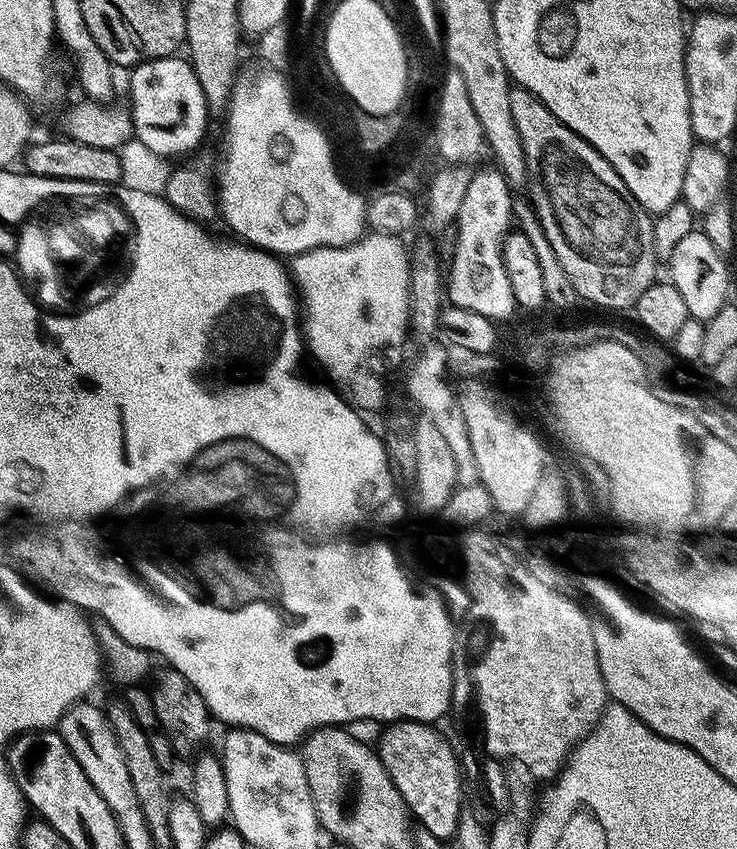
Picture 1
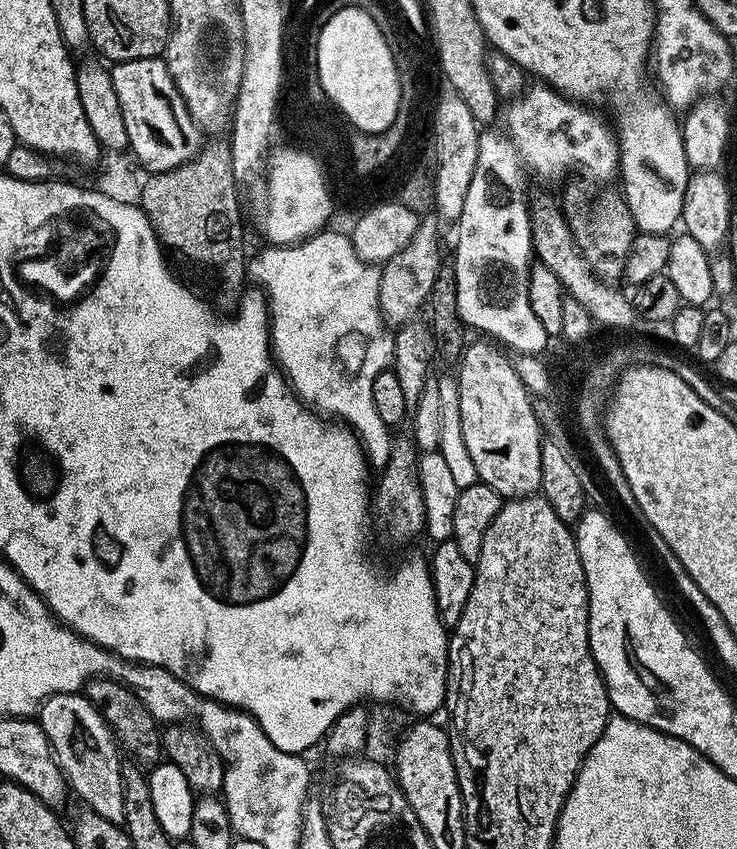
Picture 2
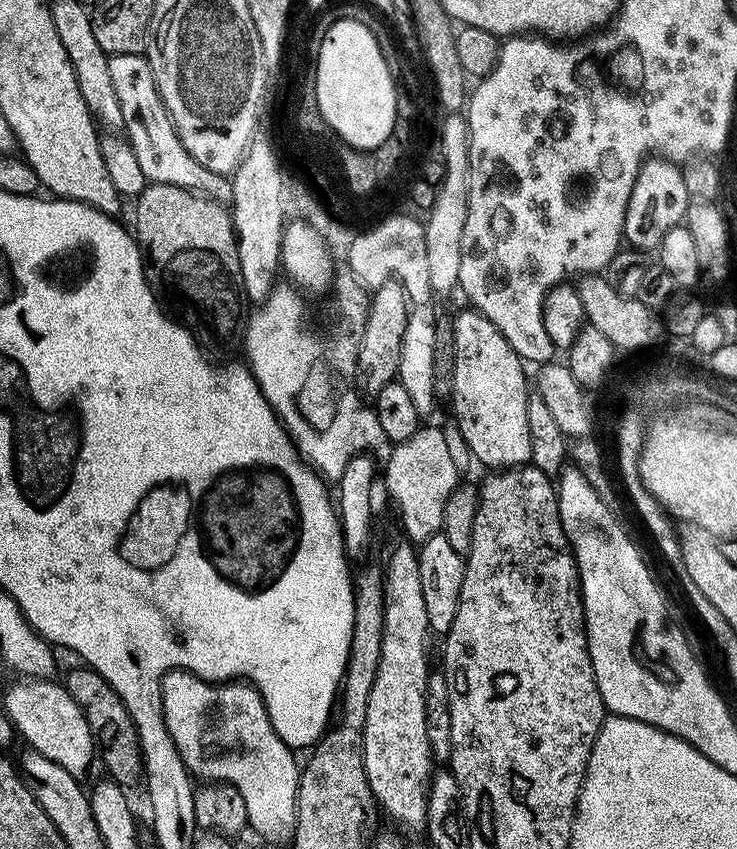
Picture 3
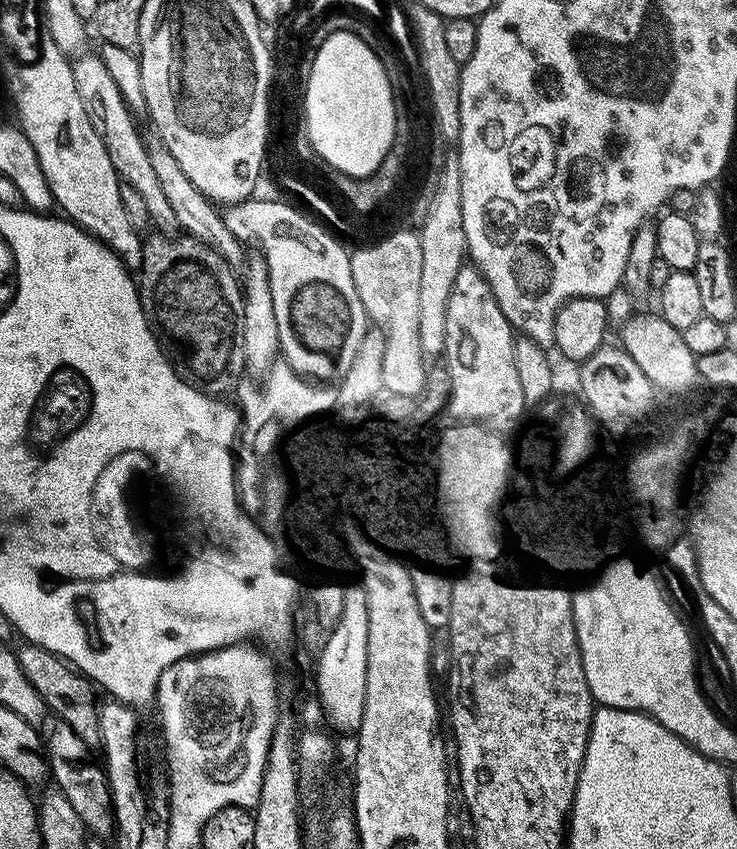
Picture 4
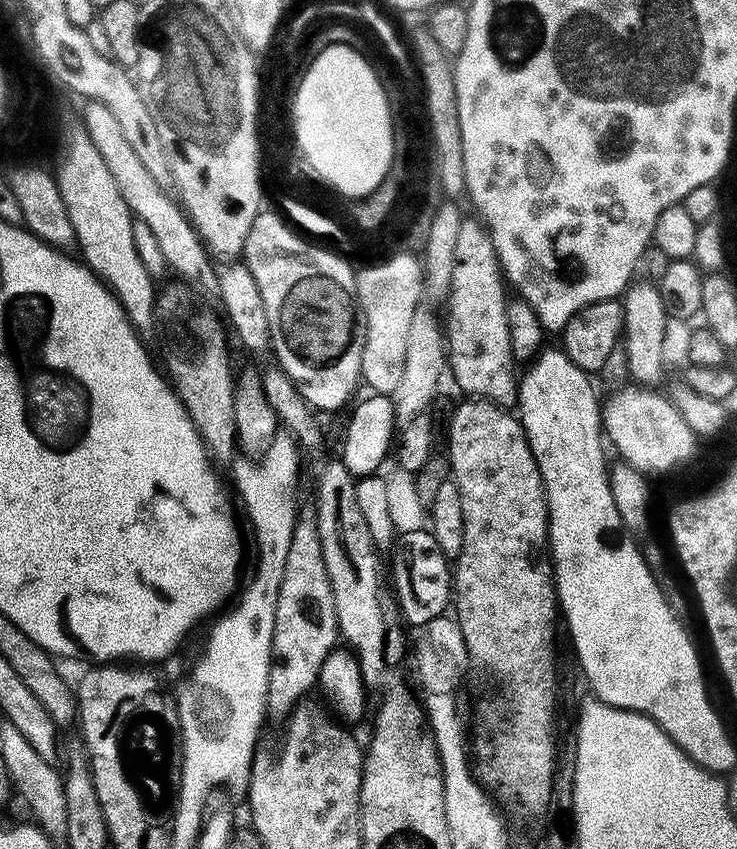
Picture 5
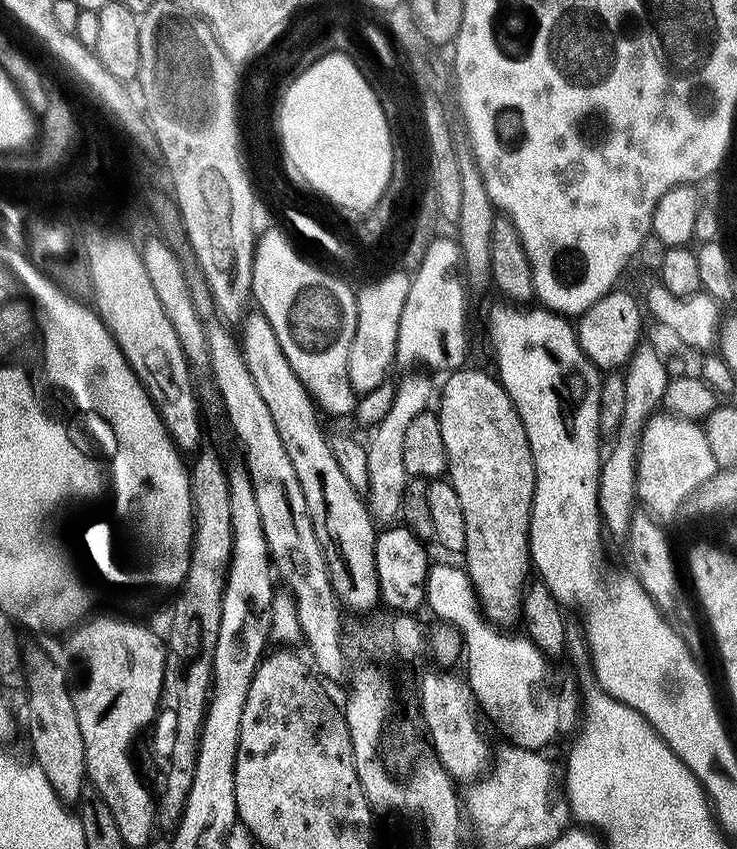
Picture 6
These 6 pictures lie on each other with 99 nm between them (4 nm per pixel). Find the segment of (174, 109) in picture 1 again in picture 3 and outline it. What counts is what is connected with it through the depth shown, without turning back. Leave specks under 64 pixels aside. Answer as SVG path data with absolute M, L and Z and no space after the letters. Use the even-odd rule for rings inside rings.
M141 53L134 55L116 55L108 59L110 82L113 83L114 95L122 111L123 133L134 158L141 167L145 181L153 184L176 185L197 195L208 197L213 203L231 205L233 186L225 173L206 170L192 158L176 134L176 128L168 117L161 96L153 80L153 70L147 57Z

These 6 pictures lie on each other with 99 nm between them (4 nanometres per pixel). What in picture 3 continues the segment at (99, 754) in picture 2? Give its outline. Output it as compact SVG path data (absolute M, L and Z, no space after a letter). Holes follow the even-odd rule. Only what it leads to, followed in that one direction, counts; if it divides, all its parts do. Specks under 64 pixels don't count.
M32 678L27 682L20 682L13 692L8 692L4 696L4 708L9 720L11 720L13 727L22 735L24 740L28 743L27 747L33 752L42 754L46 758L50 758L50 762L58 762L58 766L62 766L62 770L71 772L73 774L81 774L92 764L92 759L97 759L98 745L96 737L92 734L92 728L88 724L87 718L84 716L84 711L78 706L78 702L74 702L74 698L68 693L67 688L63 683L56 682L48 678Z

